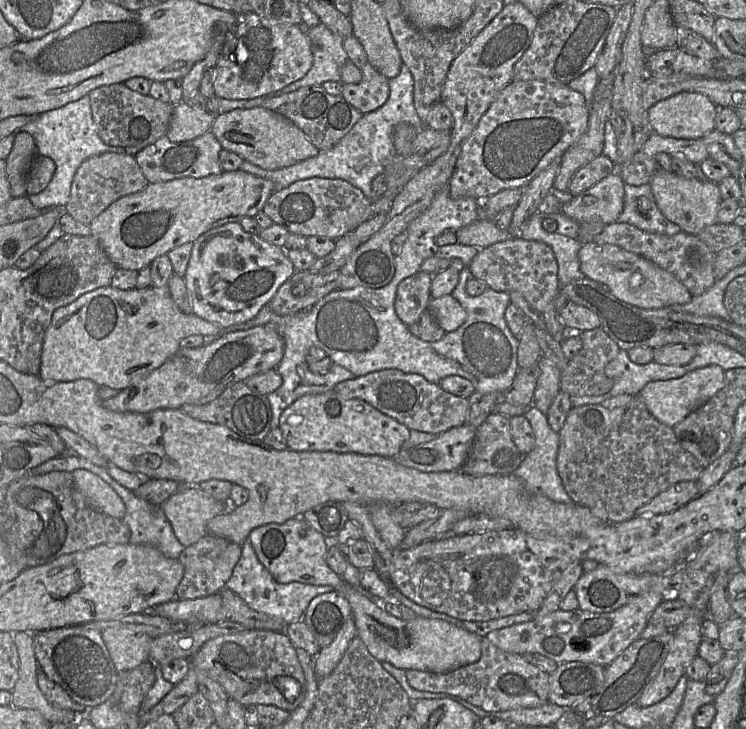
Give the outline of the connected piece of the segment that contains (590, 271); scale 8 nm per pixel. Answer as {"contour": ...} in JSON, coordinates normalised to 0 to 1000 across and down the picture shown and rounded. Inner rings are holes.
{"contour":[[[783,332],[776,343],[777,370],[810,390],[828,410],[863,424],[885,424],[920,417],[929,406],[902,376],[863,353],[822,335]]]}

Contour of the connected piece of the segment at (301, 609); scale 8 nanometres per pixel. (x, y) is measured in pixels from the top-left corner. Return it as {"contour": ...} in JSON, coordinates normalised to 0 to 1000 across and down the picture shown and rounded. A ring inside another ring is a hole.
{"contour":[[[334,742],[323,748],[324,760],[303,807],[319,816],[338,837],[377,849],[383,856],[403,852],[410,835],[424,818],[449,809],[441,802],[417,802],[402,798],[373,800],[354,778]]]}

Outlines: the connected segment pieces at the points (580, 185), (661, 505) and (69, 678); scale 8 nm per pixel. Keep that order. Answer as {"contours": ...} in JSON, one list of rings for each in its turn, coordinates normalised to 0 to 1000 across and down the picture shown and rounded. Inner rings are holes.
{"contours":[[[[806,211],[771,237],[763,251],[761,262],[772,269],[824,235],[824,224]]],[[[932,660],[909,661],[854,698],[851,708],[899,704],[937,679],[934,665],[936,663]]],[[[122,856],[87,859],[43,870],[50,909],[62,927],[80,941],[102,964],[121,973],[146,960],[155,944],[160,920],[137,878],[137,868]]]]}

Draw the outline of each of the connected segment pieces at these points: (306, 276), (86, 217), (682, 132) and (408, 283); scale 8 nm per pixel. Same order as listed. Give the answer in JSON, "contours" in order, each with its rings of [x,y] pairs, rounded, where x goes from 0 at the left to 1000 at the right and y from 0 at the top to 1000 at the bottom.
{"contours":[[[[456,370],[436,377],[397,372],[375,392],[358,420],[375,433],[413,424],[453,395],[454,379]]],[[[141,209],[119,215],[106,228],[97,248],[92,276],[82,287],[99,302],[121,309],[155,274],[190,262],[198,252],[178,213]]],[[[912,126],[869,150],[874,181],[912,191],[940,191],[958,177],[961,145],[945,130]]],[[[560,372],[535,388],[528,422],[535,438],[546,447],[560,443],[564,431],[574,424],[579,379]]]]}

